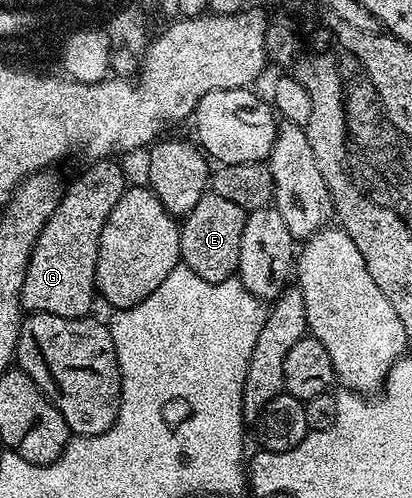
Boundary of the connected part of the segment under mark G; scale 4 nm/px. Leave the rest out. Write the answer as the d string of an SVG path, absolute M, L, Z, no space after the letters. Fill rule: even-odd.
M105 158L89 163L89 168L69 188L67 185L63 189L54 214L50 214L46 226L42 226L42 234L38 234L38 242L32 247L32 257L20 291L20 306L25 313L41 312L62 318L78 318L91 313L92 299L98 296L96 263L100 253L100 235L106 226L106 218L110 218L110 210L118 206L118 198L122 198L126 187L124 172L116 162L115 159Z

